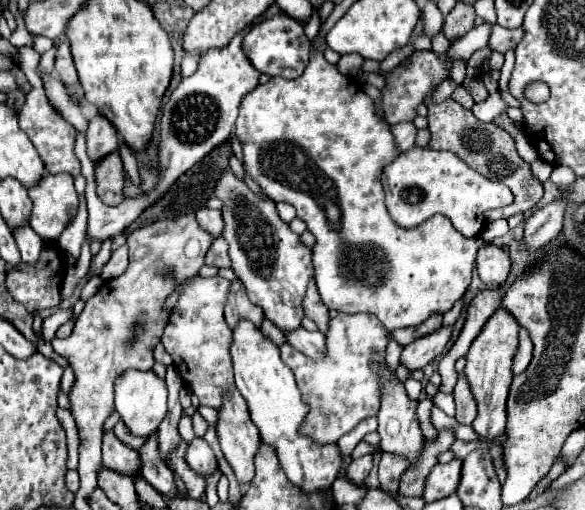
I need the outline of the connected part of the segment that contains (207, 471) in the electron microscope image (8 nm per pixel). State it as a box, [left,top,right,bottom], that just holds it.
[185,438,219,480]

